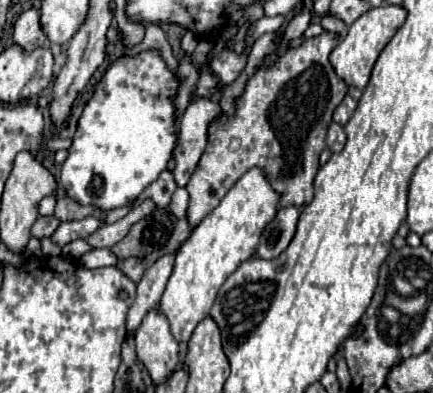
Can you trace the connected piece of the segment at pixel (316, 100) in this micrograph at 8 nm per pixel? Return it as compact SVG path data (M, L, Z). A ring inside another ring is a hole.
M323 32L321 36L307 38L299 48L289 50L277 58L277 62L267 70L257 70L245 88L245 94L239 98L237 112L233 120L227 116L219 116L209 128L209 144L187 184L189 190L189 208L187 218L191 226L197 226L229 192L229 188L253 166L265 170L269 182L277 192L283 194L281 206L305 206L313 200L313 180L319 172L319 156L325 150L325 136L331 124L333 110L343 102L347 94L347 84L335 74L329 52L339 44L339 34Z

